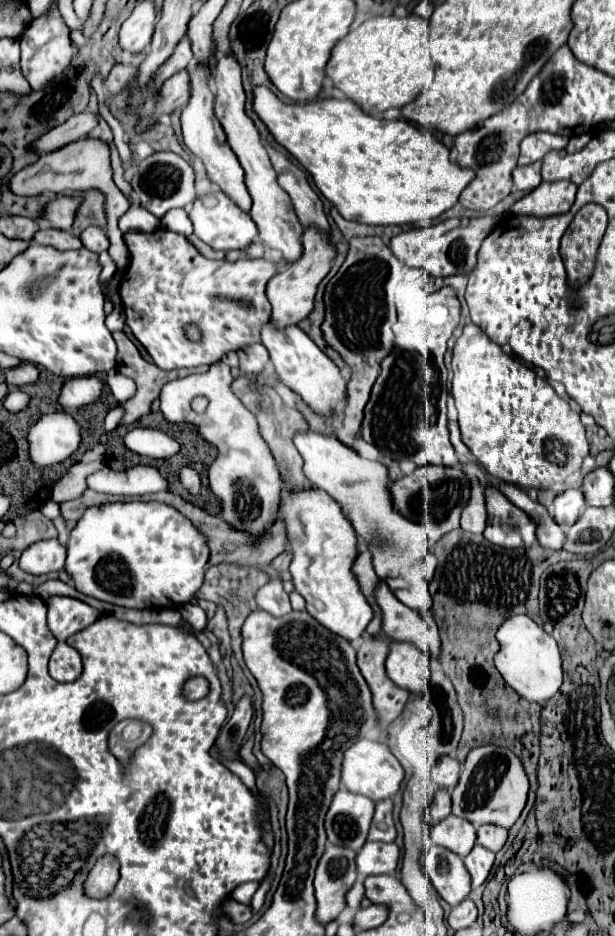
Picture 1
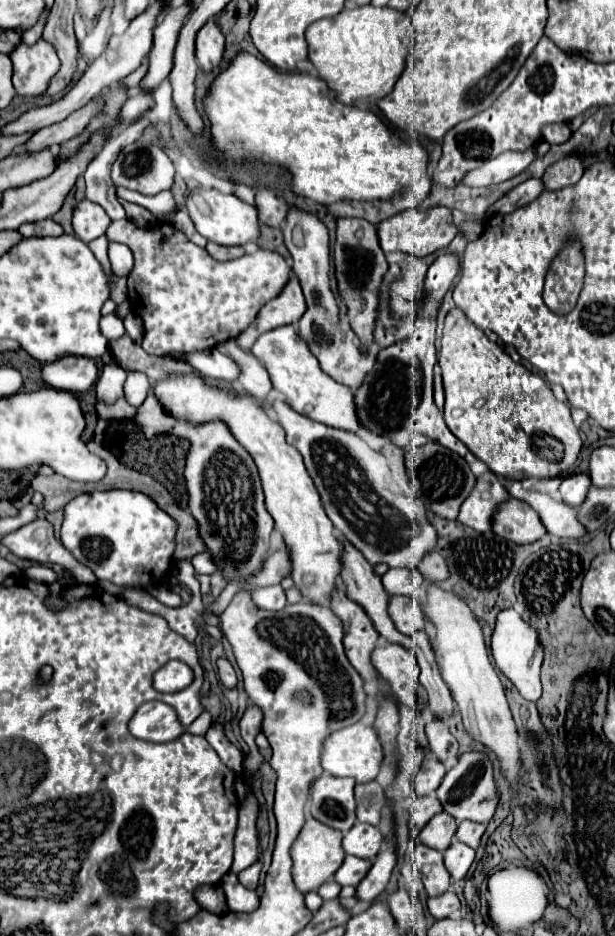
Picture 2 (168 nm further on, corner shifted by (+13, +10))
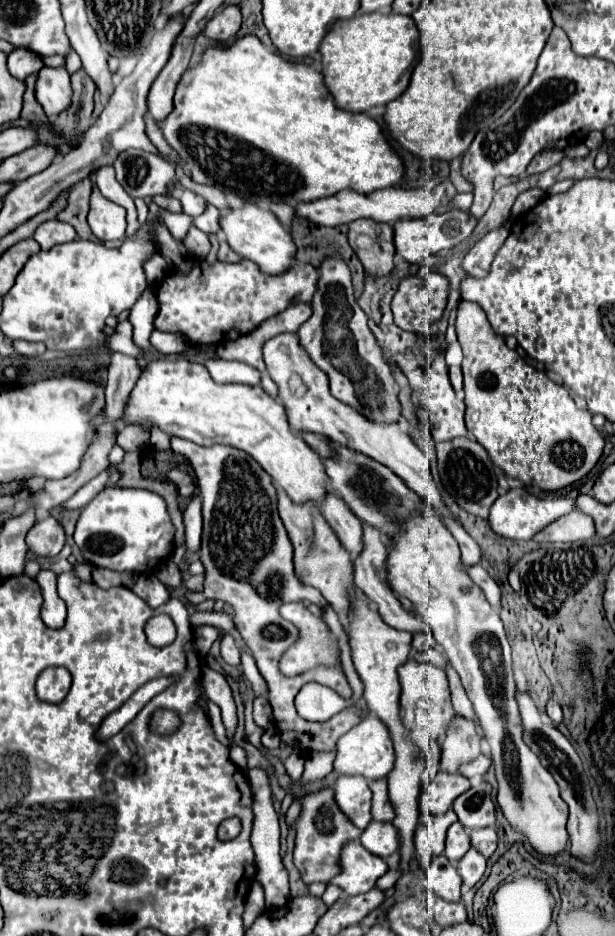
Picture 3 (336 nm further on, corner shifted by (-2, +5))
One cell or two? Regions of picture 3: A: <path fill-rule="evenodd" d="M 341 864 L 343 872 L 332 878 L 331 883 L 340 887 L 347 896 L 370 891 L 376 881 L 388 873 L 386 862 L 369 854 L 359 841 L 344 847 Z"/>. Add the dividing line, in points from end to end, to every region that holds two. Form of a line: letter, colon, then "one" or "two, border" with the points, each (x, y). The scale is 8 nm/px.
A: one

